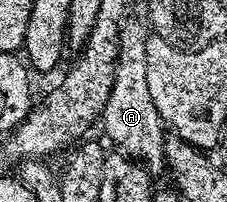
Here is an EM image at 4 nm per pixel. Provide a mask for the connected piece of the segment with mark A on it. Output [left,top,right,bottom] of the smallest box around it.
[100,19,167,175]

